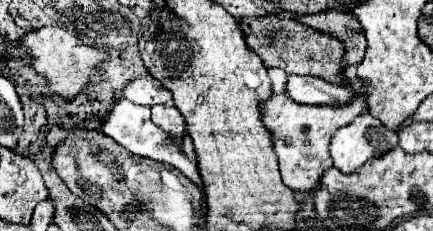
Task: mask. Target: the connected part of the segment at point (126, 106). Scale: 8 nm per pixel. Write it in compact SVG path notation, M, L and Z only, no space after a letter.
M125 97L117 99L111 109L107 111L105 119L101 121L101 127L99 127L101 133L105 133L107 137L111 137L113 141L117 141L119 145L123 145L127 151L135 153L135 155L141 155L141 157L149 157L153 161L159 161L159 163L165 163L165 165L171 165L175 169L179 169L187 179L191 179L197 187L203 189L203 179L199 175L199 167L195 161L191 161L183 147L179 143L173 141L171 133L159 129L153 125L151 121L151 109L149 107L143 107L143 105L135 105L131 101L127 101Z

